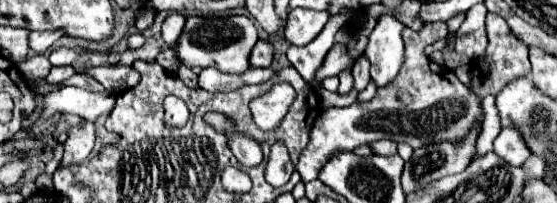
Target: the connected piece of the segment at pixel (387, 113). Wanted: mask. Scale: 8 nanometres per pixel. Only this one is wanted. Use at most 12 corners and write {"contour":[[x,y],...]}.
{"contour":[[405,30],[405,62],[369,102],[325,108],[297,172],[373,140],[461,144],[483,124],[475,92]]}

